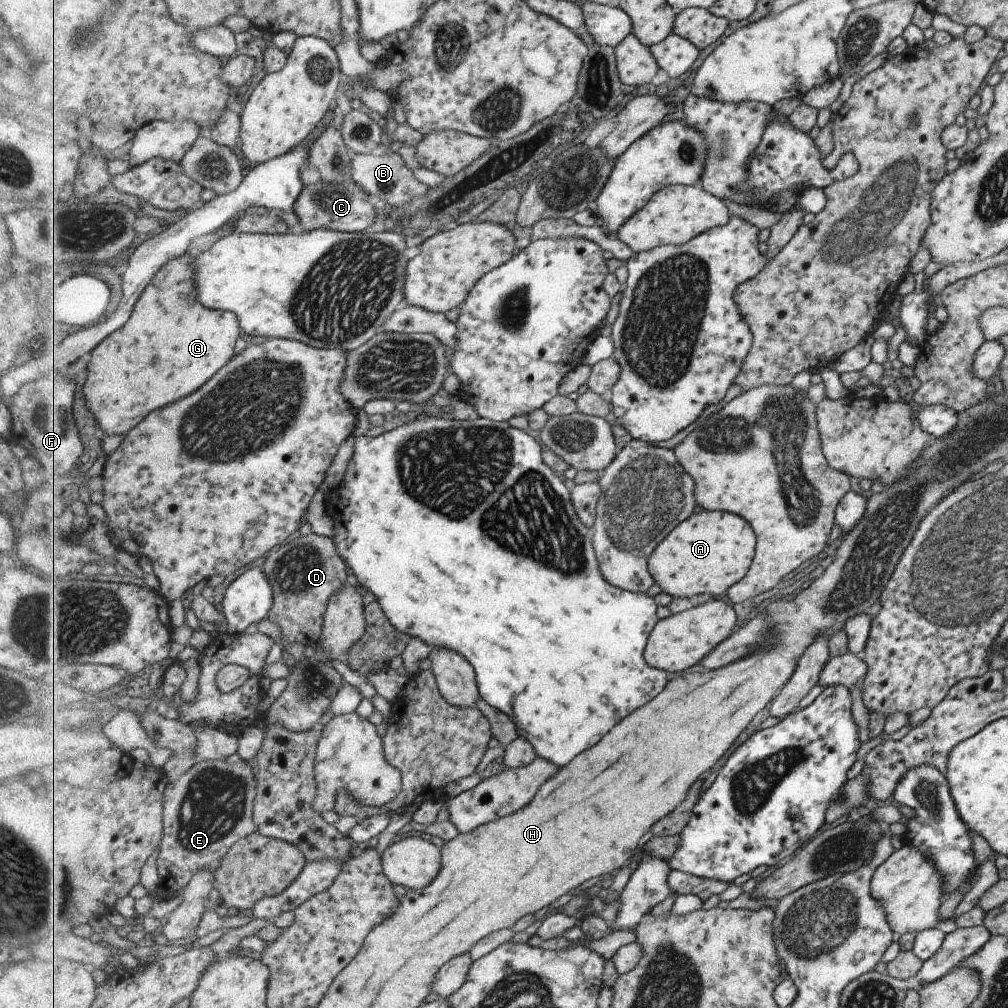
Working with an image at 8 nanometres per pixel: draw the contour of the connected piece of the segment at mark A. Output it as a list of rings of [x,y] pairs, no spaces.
[[[699,509],[655,550],[650,572],[662,591],[675,597],[719,596],[747,577],[753,565],[758,536],[741,515]]]

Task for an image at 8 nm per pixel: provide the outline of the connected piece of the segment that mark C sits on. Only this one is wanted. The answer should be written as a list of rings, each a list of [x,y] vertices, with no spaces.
[[[319,179],[315,184],[305,186],[293,210],[299,216],[305,232],[332,229],[343,233],[360,233],[375,225],[377,218],[373,204],[365,200],[367,195],[369,194],[353,180],[335,185]]]

